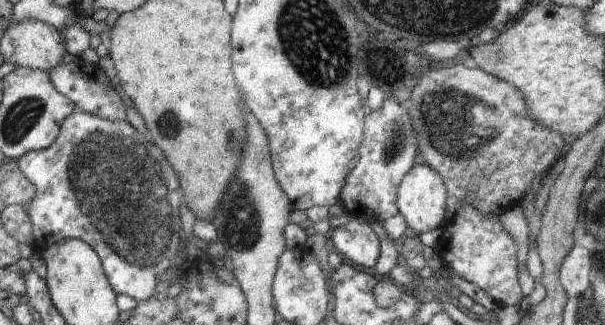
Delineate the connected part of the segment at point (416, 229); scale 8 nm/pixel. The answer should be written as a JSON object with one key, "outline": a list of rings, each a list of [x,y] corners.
{"outline":[[[426,163],[414,165],[411,171],[403,176],[398,189],[397,207],[411,234],[419,236],[439,228],[441,221],[447,217],[448,206],[450,204],[442,177]]]}

